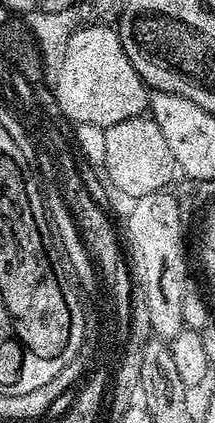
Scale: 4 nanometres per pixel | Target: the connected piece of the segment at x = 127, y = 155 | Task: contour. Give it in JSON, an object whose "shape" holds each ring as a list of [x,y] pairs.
{"shape":[[[146,115],[134,116],[105,128],[105,160],[101,168],[118,190],[134,198],[164,191],[167,183],[177,176],[175,160],[164,135],[157,122]]]}

